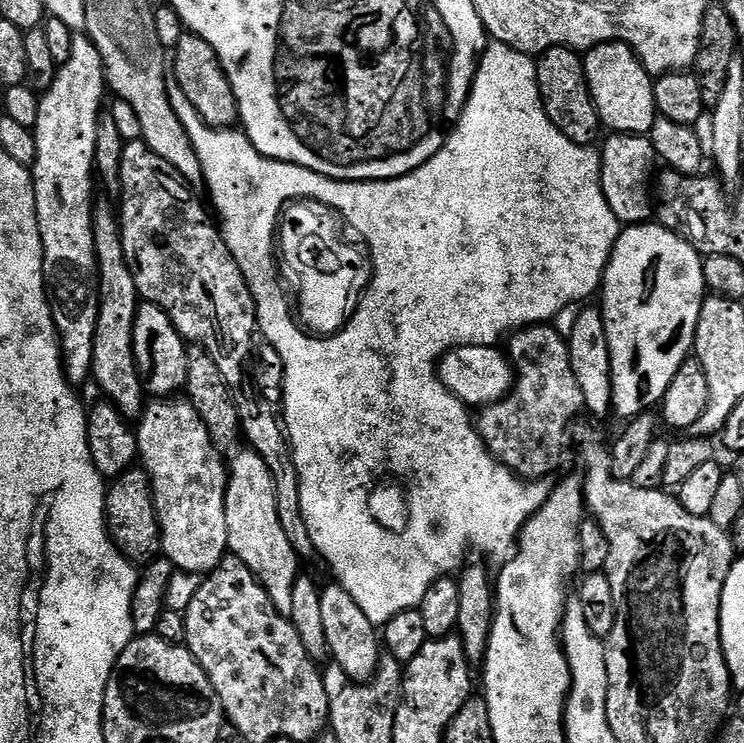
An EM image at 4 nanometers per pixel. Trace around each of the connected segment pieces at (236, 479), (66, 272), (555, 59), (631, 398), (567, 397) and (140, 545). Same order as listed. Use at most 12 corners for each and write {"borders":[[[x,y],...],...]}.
{"borders":[[[253,448],[226,464],[228,552],[287,614],[302,564]],[[87,34],[40,96],[31,164],[68,383],[92,375],[92,180],[104,63]],[[548,48],[536,81],[550,122],[591,145],[602,125],[581,53]],[[656,222],[604,270],[610,408],[659,405],[689,359],[704,261]],[[547,323],[507,337],[514,383],[476,431],[542,478],[584,408],[568,341]],[[133,466],[104,494],[112,545],[133,562],[160,552],[152,479]]]}

